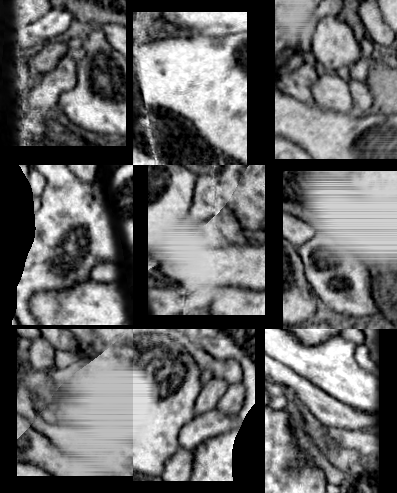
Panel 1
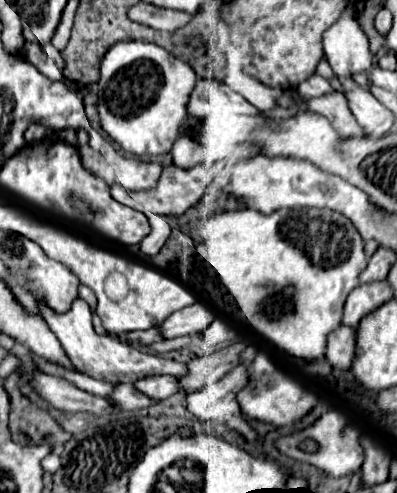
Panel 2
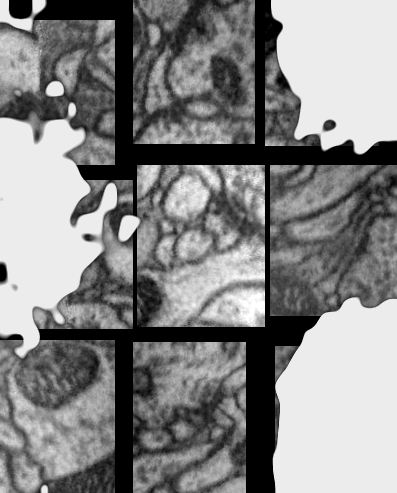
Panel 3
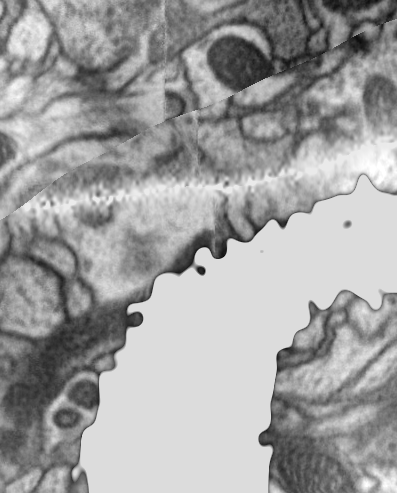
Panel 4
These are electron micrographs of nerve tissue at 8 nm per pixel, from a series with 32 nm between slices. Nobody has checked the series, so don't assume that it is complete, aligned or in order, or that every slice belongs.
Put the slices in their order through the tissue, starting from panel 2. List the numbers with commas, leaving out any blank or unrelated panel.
2, 4, 1, 3

